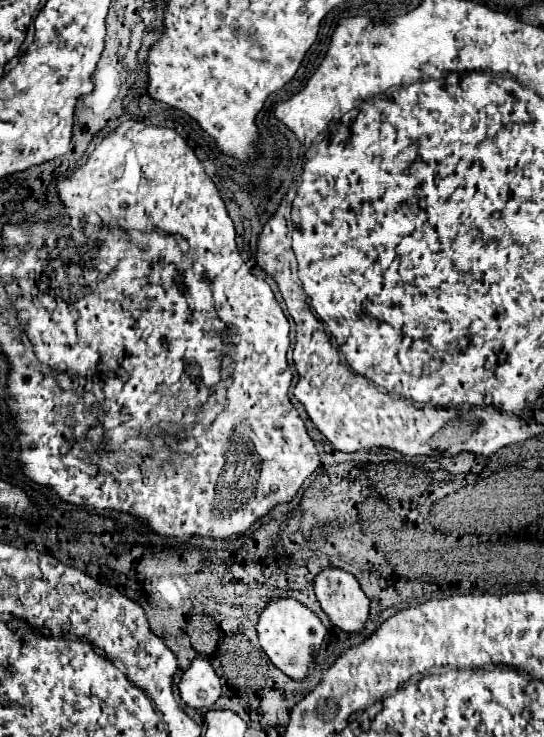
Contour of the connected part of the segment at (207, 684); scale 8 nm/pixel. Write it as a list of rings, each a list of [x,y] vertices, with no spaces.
[[[193,659],[191,667],[181,677],[179,693],[181,699],[193,709],[207,709],[221,697],[221,681],[207,659]]]

